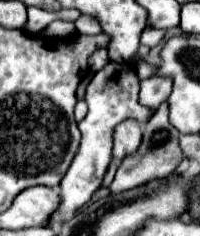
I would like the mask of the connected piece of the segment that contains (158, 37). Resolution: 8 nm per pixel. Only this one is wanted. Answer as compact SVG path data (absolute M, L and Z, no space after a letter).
M145 28L140 38L140 44L145 45L149 48L157 46L165 35L164 30L155 28Z

